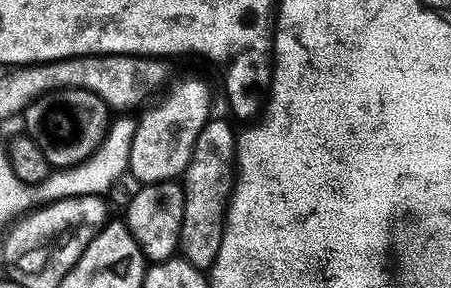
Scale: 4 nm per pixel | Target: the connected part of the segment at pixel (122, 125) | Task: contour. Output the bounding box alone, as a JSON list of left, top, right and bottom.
[19,115,137,205]

